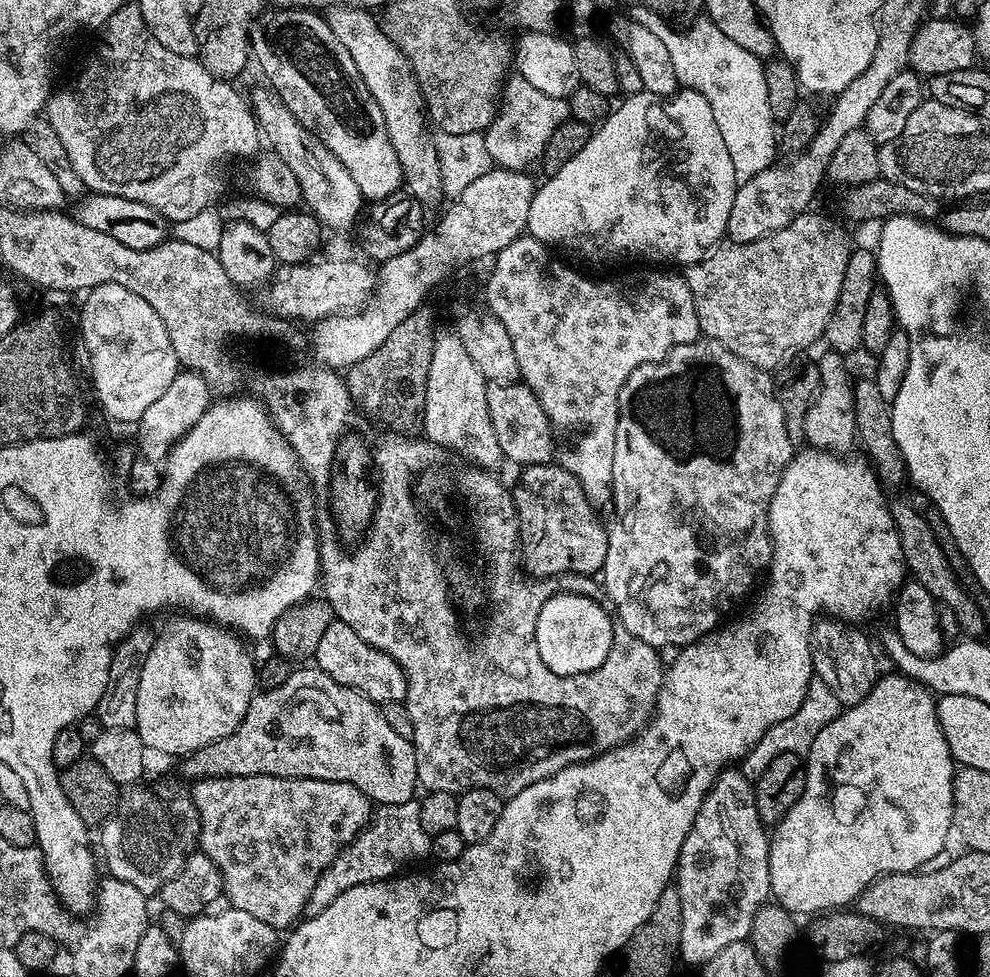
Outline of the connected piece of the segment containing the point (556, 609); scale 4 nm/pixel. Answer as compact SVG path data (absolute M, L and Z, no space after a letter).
M567 590L553 593L536 612L535 646L548 670L560 677L589 673L606 660L613 644L613 617L588 596Z

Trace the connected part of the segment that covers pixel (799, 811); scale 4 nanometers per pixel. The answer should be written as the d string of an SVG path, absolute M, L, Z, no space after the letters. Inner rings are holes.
M891 674L892 676L881 675L879 679L872 685L870 691L859 700L857 704L849 704L837 716L833 718L828 724L822 726L822 730L818 730L818 734L814 738L814 742L809 746L806 753L806 767L804 769L804 793L798 798L798 802L794 802L794 806L790 806L790 810L786 815L780 819L779 824L775 825L774 831L771 833L769 839L769 886L771 888L771 895L774 897L775 903L779 904L781 908L785 908L787 912L799 914L799 912L812 912L811 914L820 914L825 910L835 909L837 906L848 906L855 901L856 897L860 895L860 891L868 885L871 880L876 880L879 876L887 876L890 872L916 872L923 869L925 866L931 865L936 855L944 848L944 843L948 840L948 832L950 836L950 829L953 827L952 823L952 778L954 775L954 761L950 750L946 746L946 738L940 729L940 723L936 717L936 700L933 693L924 687L924 685L917 683L914 680L899 674Z

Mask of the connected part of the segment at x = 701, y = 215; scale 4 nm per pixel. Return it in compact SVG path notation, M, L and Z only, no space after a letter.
M693 88L678 90L672 96L653 96L651 92L640 91L622 100L624 101L621 104L617 103L612 111L600 121L595 131L589 135L586 146L582 146L582 150L578 150L578 154L574 154L574 158L570 158L570 162L562 166L562 170L547 177L541 188L539 185L533 191L526 229L527 235L549 246L557 244L560 248L581 252L588 260L616 260L619 256L629 256L632 260L653 260L656 263L653 265L656 266L697 264L725 239L728 229L728 220L724 216L724 151L726 144L722 142L722 134L718 134L718 122L714 122L714 110L710 110L710 102L706 102L706 98L702 98L702 94L698 94Z

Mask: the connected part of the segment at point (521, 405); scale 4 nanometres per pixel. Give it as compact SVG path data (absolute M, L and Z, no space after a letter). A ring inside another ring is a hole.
M492 382L487 385L486 405L495 437L505 461L513 460L519 466L551 464L554 460L552 427L546 418L546 410L528 385L523 382Z

